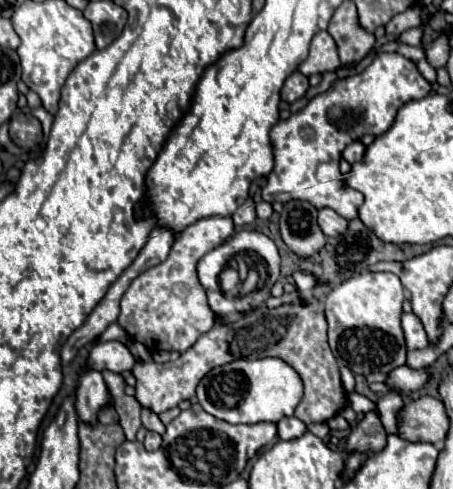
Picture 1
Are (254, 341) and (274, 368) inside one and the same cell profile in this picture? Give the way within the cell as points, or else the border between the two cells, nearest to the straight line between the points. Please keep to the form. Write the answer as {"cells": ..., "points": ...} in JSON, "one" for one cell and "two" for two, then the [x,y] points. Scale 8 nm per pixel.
{"cells":"two","points":[[223,366],[228,364],[228,362],[242,358],[246,360],[280,358],[280,360],[294,368],[302,379],[302,397]]}

